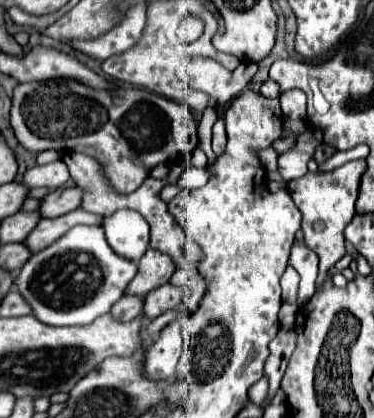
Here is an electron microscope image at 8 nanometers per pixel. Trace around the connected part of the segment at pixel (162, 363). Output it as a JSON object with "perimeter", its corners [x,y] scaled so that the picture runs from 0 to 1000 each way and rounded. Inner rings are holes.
{"perimeter":[[[468,766],[447,775],[414,823],[388,842],[388,900],[404,909],[468,904],[473,866],[495,837],[484,775]]]}

